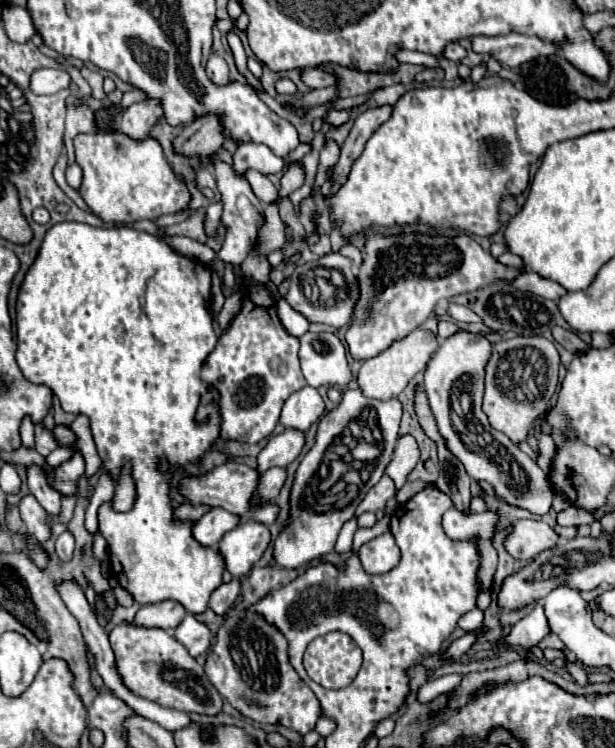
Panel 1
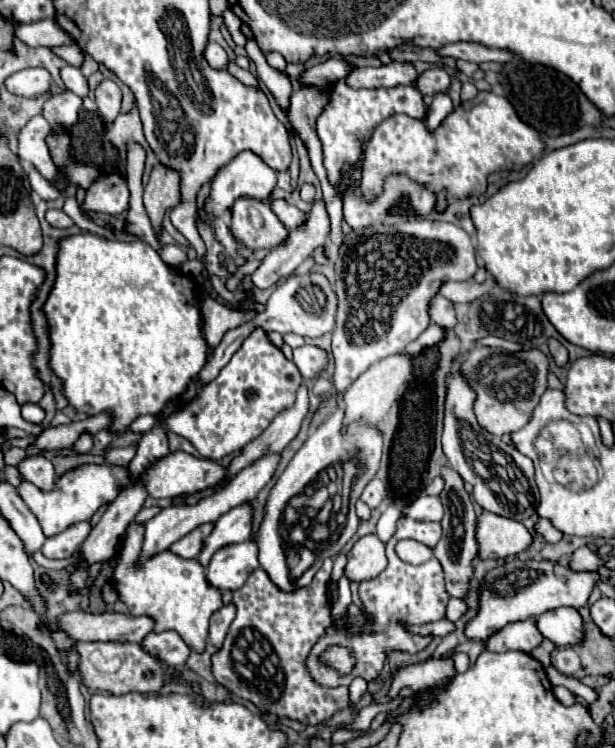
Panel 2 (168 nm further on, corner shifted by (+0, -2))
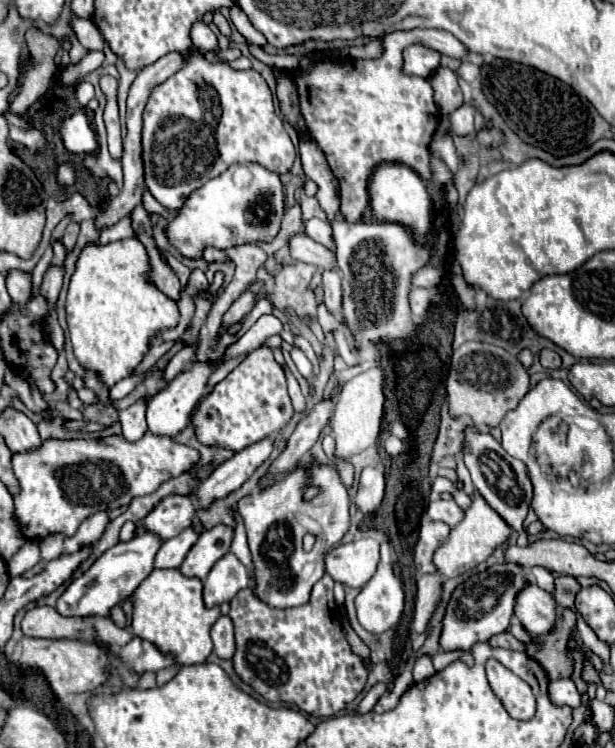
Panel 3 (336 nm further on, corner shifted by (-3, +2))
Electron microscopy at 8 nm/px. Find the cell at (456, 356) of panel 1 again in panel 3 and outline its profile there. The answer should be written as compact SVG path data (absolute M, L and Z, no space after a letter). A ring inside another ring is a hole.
M469 428L467 430L467 438L465 438L463 450L465 450L465 466L471 472L475 488L481 492L481 496L487 500L487 504L515 532L521 532L523 530L523 520L527 516L527 510L531 506L531 496L533 496L533 488L531 488L531 482L527 478L525 464L515 460L513 456L509 456L503 450L503 446L489 432L481 432L477 428Z

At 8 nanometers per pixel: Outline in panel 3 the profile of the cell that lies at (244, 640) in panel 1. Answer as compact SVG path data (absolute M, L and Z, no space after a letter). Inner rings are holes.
M229 508L235 520L231 552L247 566L251 586L231 600L229 618L235 624L237 652L233 656L235 672L269 702L293 704L309 716L329 718L339 714L367 682L367 670L351 652L341 626L339 606L333 598L333 580L323 576L311 594L311 600L297 608L271 608L253 596L253 564L247 546L243 518Z

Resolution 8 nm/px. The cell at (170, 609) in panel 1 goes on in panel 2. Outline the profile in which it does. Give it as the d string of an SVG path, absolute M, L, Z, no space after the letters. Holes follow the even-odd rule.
M114 610L102 614L70 612L54 622L80 642L142 642L142 638L154 630L154 620L150 616L126 616Z

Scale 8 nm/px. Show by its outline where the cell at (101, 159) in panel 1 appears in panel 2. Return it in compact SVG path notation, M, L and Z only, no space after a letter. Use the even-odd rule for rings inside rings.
M110 172L104 178L104 182L100 182L100 176L98 180L92 182L92 186L86 192L84 210L120 216L128 210L128 202L130 202L130 190L126 176L122 176L120 172Z

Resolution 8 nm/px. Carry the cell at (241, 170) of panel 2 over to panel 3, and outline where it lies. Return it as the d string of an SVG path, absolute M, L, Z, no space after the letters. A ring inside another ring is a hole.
M233 164L221 176L209 180L205 186L195 190L181 210L167 222L167 242L189 260L201 260L205 248L227 250L241 244L271 242L281 230L285 214L285 196L279 176L261 164ZM267 198L267 220L259 220L251 210L259 200Z

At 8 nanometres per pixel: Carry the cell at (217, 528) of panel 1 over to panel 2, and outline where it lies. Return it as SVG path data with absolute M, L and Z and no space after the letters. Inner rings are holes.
M202 524L190 534L186 534L184 538L180 538L178 542L174 542L170 550L182 558L196 558L202 552L202 542L210 536L212 530L214 530L214 524Z

